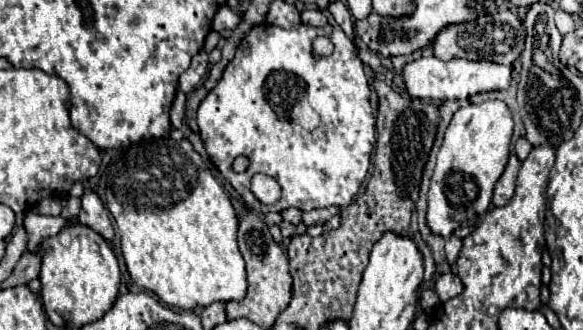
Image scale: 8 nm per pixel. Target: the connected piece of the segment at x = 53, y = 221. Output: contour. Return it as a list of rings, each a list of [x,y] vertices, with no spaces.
[[[29,212],[25,216],[25,230],[29,234],[29,244],[27,248],[29,250],[37,250],[39,244],[45,240],[45,238],[51,238],[55,236],[57,232],[61,232],[61,228],[69,226],[69,224],[77,224],[79,220],[77,218],[63,218],[63,216],[41,216],[41,214],[35,214],[35,212]]]

